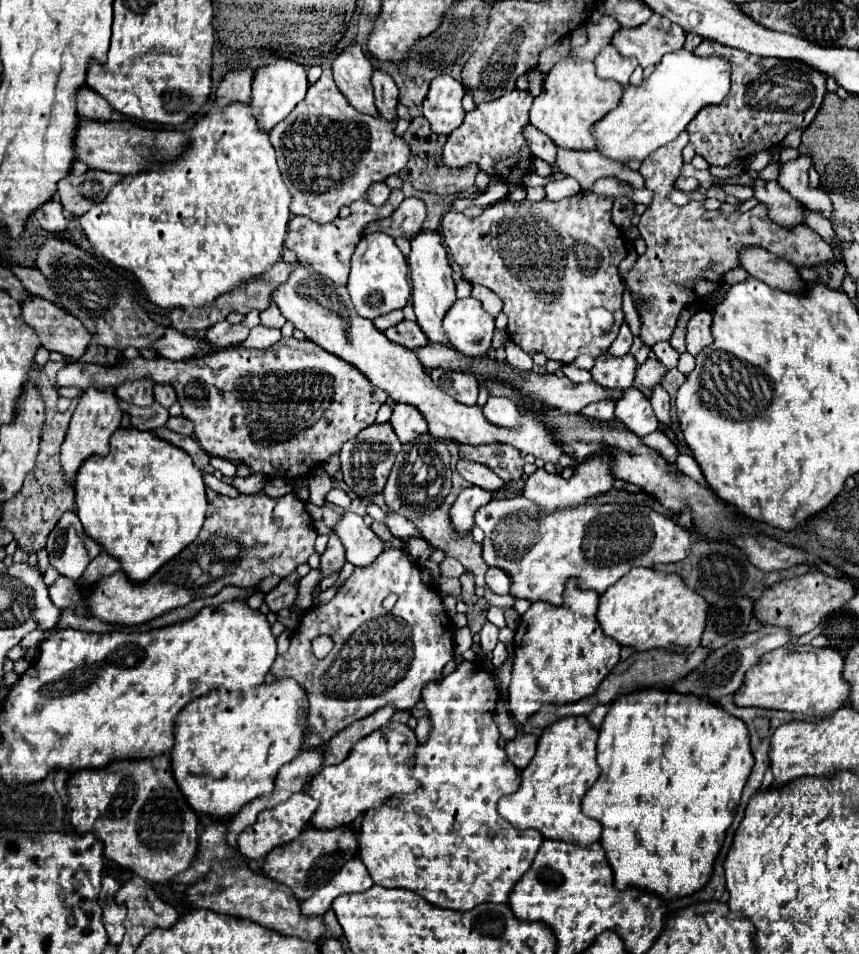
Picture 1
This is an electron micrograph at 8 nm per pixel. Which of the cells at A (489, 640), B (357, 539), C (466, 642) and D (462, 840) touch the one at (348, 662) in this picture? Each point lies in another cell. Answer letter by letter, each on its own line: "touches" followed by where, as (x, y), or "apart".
A: apart
B: touches (371, 563)
C: touches (453, 641)
D: touches (425, 684)

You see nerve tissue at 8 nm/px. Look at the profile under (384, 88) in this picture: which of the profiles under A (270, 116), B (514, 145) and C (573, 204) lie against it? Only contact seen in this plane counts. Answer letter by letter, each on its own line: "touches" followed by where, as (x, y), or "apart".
A: apart
B: apart
C: apart

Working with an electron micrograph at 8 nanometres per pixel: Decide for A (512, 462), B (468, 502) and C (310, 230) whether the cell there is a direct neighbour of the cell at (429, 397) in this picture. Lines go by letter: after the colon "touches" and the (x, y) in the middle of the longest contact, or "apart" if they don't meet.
A: touches (495, 441)
B: apart
C: touches (324, 275)

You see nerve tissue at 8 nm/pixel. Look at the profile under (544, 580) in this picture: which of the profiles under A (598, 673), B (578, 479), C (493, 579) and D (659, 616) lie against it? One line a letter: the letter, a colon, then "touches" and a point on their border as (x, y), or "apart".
A: touches (563, 593)
B: touches (556, 508)
C: touches (506, 573)
D: touches (624, 574)

